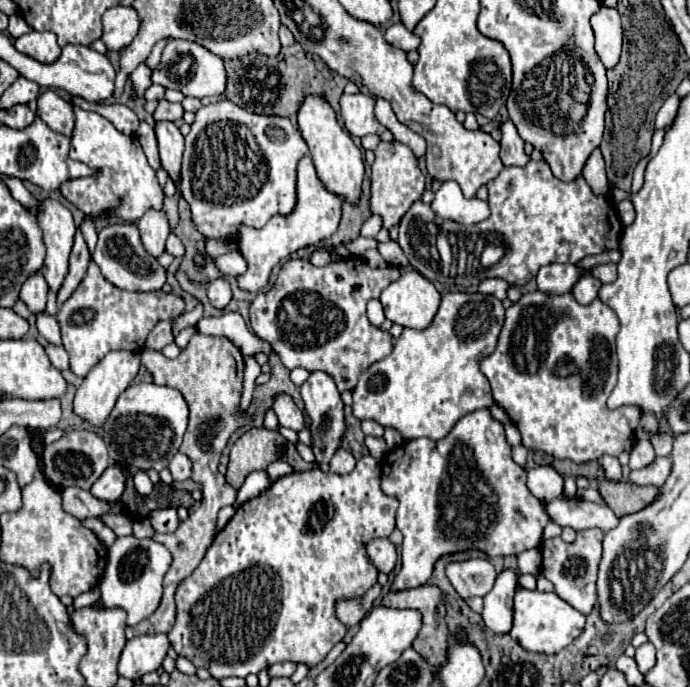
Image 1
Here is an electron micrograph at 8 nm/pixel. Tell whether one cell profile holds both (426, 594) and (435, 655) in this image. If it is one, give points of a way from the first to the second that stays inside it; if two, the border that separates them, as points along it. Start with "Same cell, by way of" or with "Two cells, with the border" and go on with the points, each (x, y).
Same cell, by way of (432, 625)

